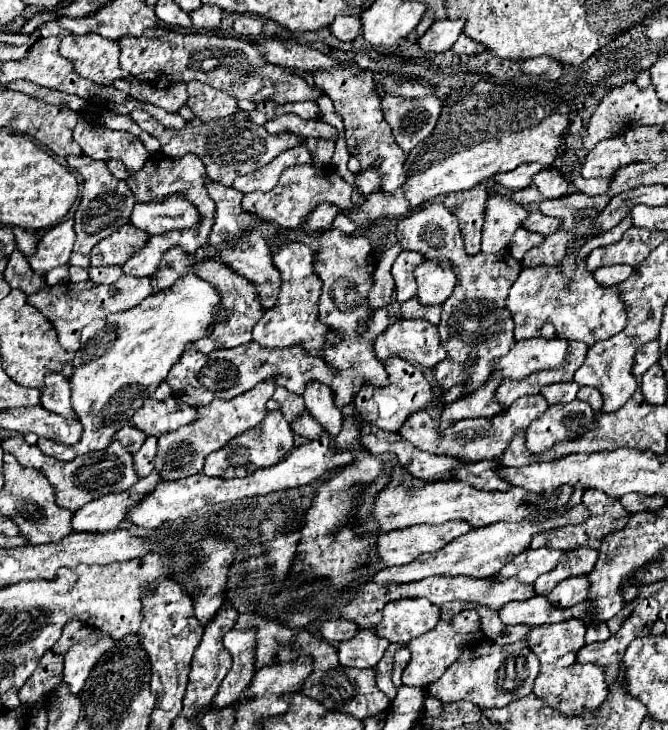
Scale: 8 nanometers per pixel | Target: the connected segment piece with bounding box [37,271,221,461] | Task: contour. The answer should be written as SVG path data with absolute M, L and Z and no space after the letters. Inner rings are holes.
M191 271L171 289L151 295L141 305L89 323L81 335L81 349L75 353L75 367L69 377L73 411L83 425L81 441L77 445L61 445L39 437L37 447L61 461L105 449L113 441L115 431L127 425L145 397L165 381L169 367L177 363L185 347L209 333L207 325L213 323L219 299L217 289L197 279Z

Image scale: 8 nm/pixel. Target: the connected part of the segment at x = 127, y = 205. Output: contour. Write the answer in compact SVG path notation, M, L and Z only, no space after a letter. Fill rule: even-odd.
M69 157L69 165L81 175L83 179L83 193L79 201L79 209L75 213L75 253L89 255L89 251L105 237L109 237L115 229L129 223L131 209L135 205L133 193L123 181L113 179L113 175L107 169L107 163L93 161L89 157Z

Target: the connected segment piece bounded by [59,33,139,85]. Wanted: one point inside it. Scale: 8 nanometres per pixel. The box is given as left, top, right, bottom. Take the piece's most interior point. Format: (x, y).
(97, 58)

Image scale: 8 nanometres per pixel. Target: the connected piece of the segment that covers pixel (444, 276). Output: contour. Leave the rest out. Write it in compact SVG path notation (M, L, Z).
M447 259L443 261L423 261L415 269L417 279L417 297L423 305L437 305L445 303L445 299L453 293L457 285L457 275Z

